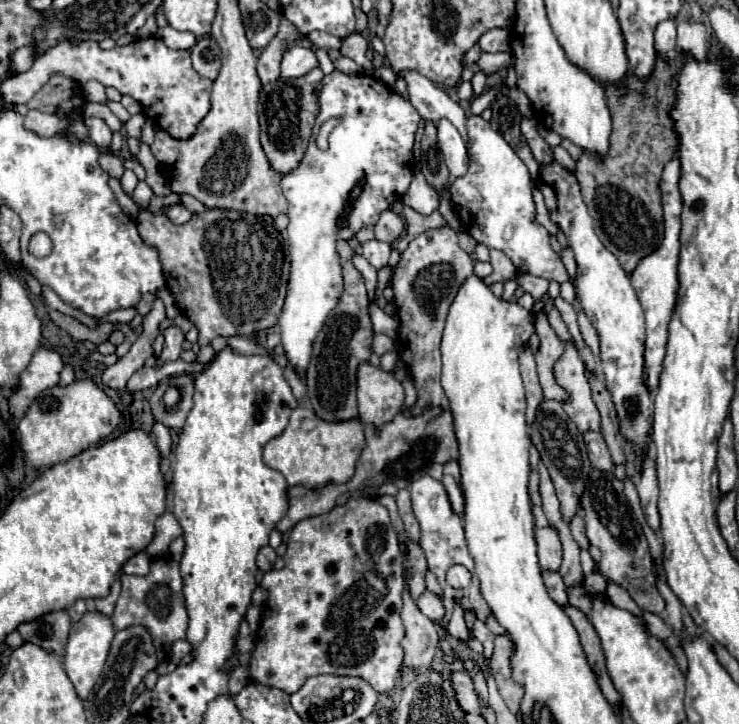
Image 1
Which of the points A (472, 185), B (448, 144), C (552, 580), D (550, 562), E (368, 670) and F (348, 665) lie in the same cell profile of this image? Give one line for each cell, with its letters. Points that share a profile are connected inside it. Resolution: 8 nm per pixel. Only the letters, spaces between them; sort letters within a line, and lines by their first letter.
A
B
C
D
E F

